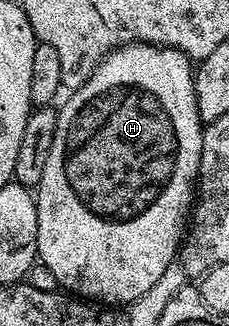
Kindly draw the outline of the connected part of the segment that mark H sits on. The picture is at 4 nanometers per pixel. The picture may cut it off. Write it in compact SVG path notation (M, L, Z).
M121 45L113 49L92 71L92 75L69 94L70 98L57 110L58 119L55 134L52 138L52 149L48 154L48 164L44 167L44 175L36 187L38 202L38 256L37 260L56 275L59 286L67 294L91 303L101 303L106 307L126 307L130 302L140 299L144 291L150 290L160 279L169 265L175 264L182 238L188 228L188 214L196 197L198 164L202 154L202 131L204 122L200 119L196 107L196 91L194 90L195 70L186 54L178 49L159 47L157 45Z

